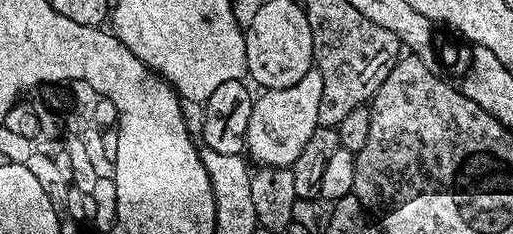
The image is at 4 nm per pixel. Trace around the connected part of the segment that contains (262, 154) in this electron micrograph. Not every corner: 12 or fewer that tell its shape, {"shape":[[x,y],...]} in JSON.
{"shape":[[321,73],[251,105],[245,151],[290,168],[320,126]]}

